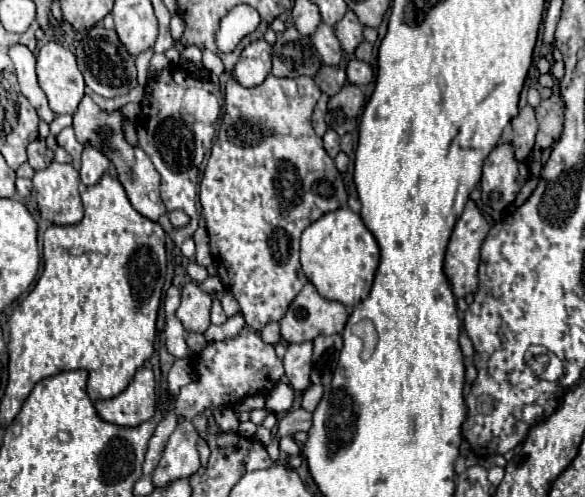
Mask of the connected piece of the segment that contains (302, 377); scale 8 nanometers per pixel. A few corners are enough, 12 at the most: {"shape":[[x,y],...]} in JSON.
{"shape":[[293,343],[283,357],[295,391],[311,385],[313,343]]}

